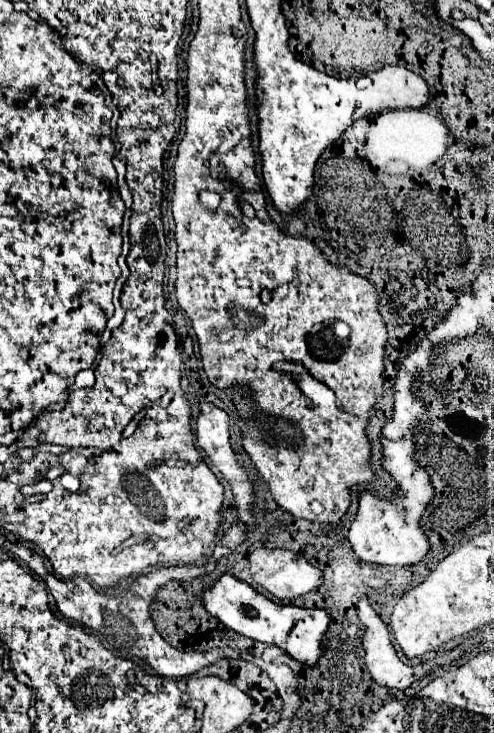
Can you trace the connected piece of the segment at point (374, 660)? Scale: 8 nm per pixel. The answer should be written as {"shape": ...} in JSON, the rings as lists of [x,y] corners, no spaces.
{"shape":[[[361,599],[361,603],[359,603],[357,609],[359,609],[359,619],[361,619],[361,623],[365,625],[365,633],[363,633],[363,647],[365,647],[365,651],[367,651],[365,663],[367,663],[367,669],[369,669],[369,673],[371,673],[371,679],[373,679],[375,683],[383,685],[383,687],[405,691],[405,689],[411,687],[415,681],[427,677],[435,667],[447,665],[447,663],[451,663],[451,661],[457,661],[457,659],[461,659],[461,657],[467,653],[467,650],[469,650],[467,648],[470,646],[468,639],[465,643],[459,645],[457,649],[453,649],[453,651],[449,651],[449,653],[443,653],[443,655],[439,655],[437,659],[431,659],[431,661],[427,661],[427,663],[423,663],[423,665],[417,665],[417,667],[411,667],[411,665],[403,663],[403,661],[397,657],[397,653],[395,653],[395,649],[393,649],[393,645],[391,645],[391,641],[389,641],[389,631],[387,631],[387,627],[385,627],[385,623],[379,619],[379,615],[375,613],[375,609],[369,605],[369,601],[367,601],[367,599]]]}

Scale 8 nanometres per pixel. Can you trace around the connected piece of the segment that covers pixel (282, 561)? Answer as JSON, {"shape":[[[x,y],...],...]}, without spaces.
{"shape":[[[265,547],[256,548],[249,555],[249,563],[251,563],[253,579],[279,599],[295,599],[295,597],[305,595],[311,589],[317,589],[321,585],[319,569],[315,569],[307,559],[303,559],[295,553],[289,553],[285,549],[273,549],[271,551],[271,549]]]}

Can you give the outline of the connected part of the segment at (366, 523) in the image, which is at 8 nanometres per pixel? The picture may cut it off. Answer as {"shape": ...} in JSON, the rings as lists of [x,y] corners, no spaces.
{"shape":[[[455,303],[443,321],[435,325],[431,331],[425,333],[425,337],[419,339],[417,347],[405,353],[399,361],[399,373],[395,377],[393,389],[395,389],[395,403],[393,403],[393,417],[383,425],[381,429],[381,467],[391,475],[391,479],[397,483],[397,493],[393,497],[379,497],[369,491],[359,491],[359,511],[357,517],[349,529],[349,543],[355,551],[355,555],[361,561],[367,563],[379,563],[379,565],[415,565],[423,559],[423,555],[429,549],[429,541],[419,527],[419,519],[427,507],[427,503],[433,497],[433,487],[431,481],[427,479],[427,471],[419,467],[413,459],[415,453],[415,443],[413,443],[413,433],[411,429],[415,425],[427,425],[427,413],[425,405],[413,395],[413,375],[417,371],[427,371],[429,369],[429,359],[433,355],[435,345],[451,339],[461,339],[469,337],[473,333],[473,323],[477,315],[473,309],[463,311],[459,309],[459,303]]]}

